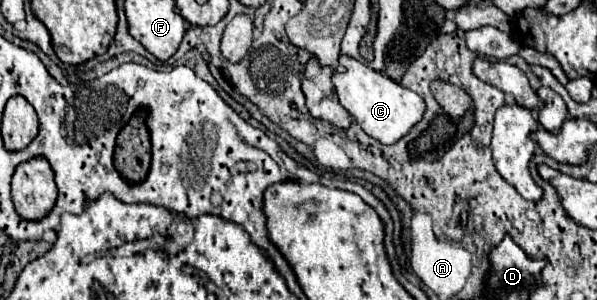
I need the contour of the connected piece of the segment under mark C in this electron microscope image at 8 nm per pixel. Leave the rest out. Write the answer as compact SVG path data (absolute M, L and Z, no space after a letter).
M341 56L339 66L341 68L333 74L339 102L371 138L379 140L381 144L395 144L407 136L411 128L423 118L425 100L413 90L393 82L387 74L381 74L349 56Z

